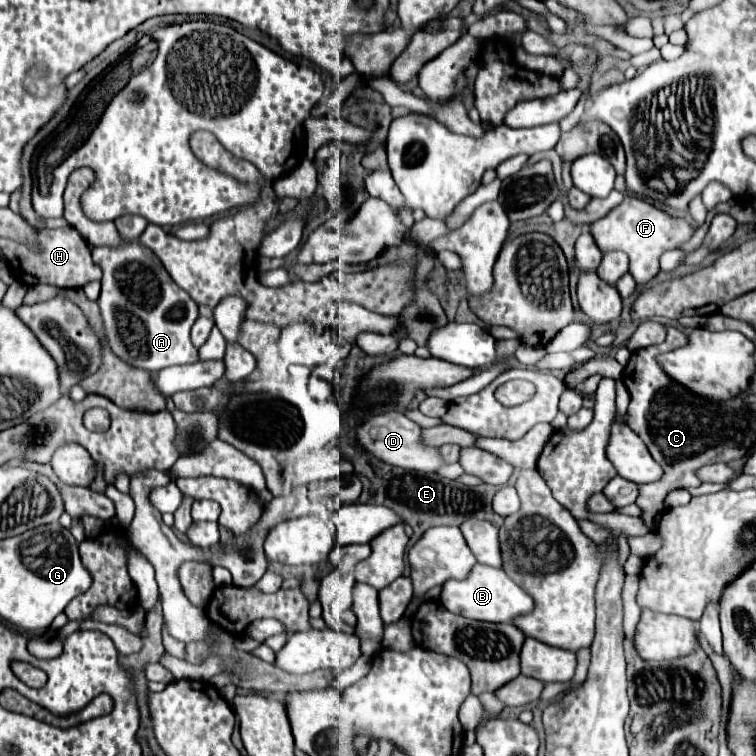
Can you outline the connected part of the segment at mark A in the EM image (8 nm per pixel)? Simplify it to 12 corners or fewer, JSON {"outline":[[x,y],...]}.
{"outline":[[142,245],[92,247],[116,357],[200,361],[198,305]]}

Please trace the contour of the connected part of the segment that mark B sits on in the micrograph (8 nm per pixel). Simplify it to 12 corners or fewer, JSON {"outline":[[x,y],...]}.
{"outline":[[480,563],[450,579],[440,601],[452,613],[512,623],[534,599]]}

